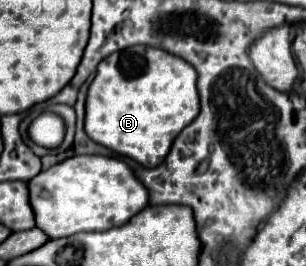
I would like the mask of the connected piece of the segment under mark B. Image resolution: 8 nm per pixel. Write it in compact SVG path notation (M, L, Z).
M130 46L104 58L98 66L96 78L88 88L86 100L86 134L124 156L134 158L144 166L158 166L170 152L174 138L198 116L200 96L196 88L196 70L184 60L162 48L154 46Z

